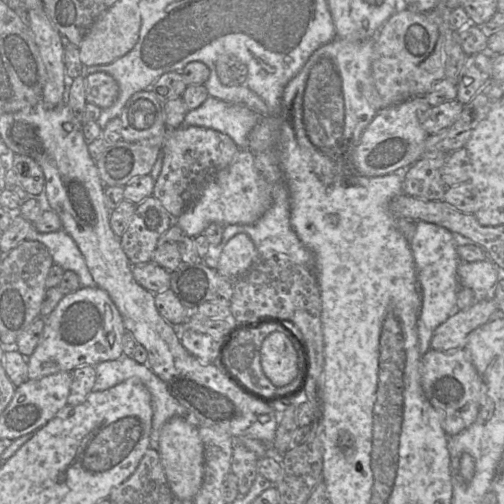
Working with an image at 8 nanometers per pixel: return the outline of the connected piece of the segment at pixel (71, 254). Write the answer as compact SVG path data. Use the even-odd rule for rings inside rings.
M32 228L25 240L43 243L48 248L55 265L61 266L65 271L74 271L78 275L81 287L98 287L77 244L63 229L43 233Z

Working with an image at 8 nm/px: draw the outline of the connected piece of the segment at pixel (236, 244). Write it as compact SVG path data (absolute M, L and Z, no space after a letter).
M245 233L236 234L225 245L217 265L217 272L230 280L241 276L259 257L259 253Z

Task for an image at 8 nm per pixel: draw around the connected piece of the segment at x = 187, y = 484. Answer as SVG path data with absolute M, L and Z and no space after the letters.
M183 416L169 419L160 430L157 451L174 498L194 501L204 478L204 447L199 428Z

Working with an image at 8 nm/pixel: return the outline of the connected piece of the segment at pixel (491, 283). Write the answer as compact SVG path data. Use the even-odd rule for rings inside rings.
M489 259L460 261L457 267L459 285L471 288L477 295L490 297L503 272Z

